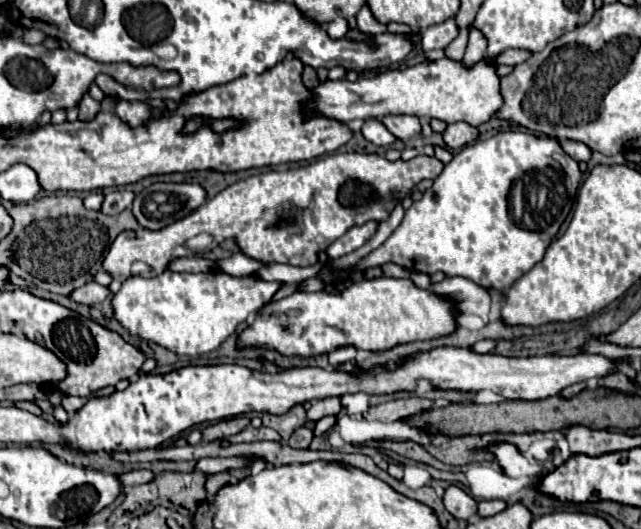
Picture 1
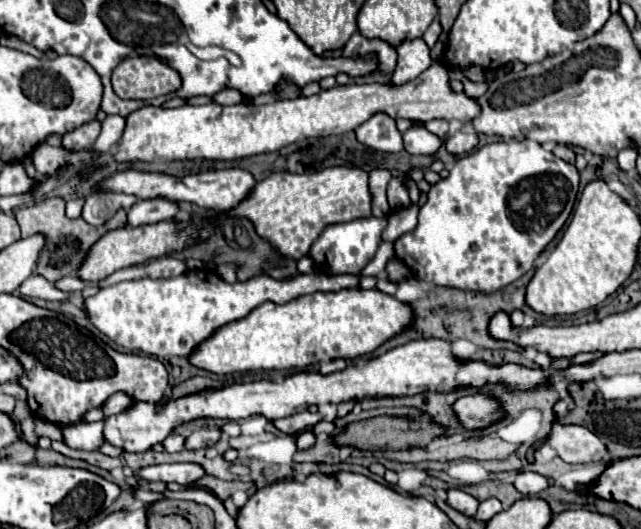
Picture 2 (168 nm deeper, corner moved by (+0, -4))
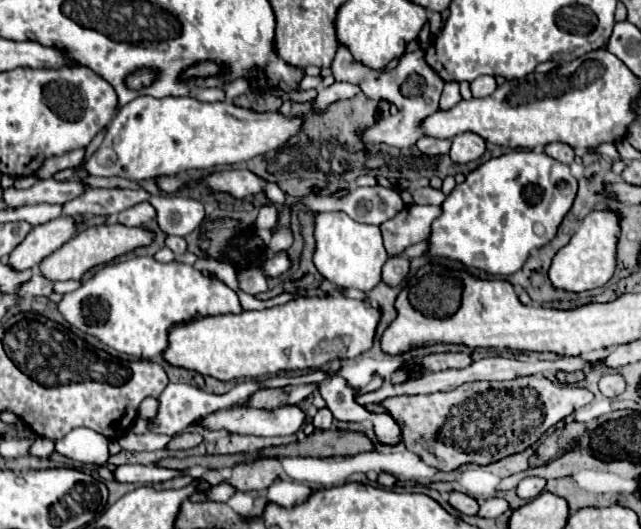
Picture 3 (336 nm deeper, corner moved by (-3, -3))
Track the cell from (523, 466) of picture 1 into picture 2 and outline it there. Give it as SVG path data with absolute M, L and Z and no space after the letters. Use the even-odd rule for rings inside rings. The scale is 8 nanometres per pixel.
M520 472L516 474L514 486L522 494L538 494L548 486L548 480L536 472Z

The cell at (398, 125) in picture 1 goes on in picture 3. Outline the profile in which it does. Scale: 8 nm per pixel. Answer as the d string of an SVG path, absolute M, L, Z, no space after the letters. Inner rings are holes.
M421 137L417 141L417 147L425 155L447 155L451 149L451 141L447 139L433 139L433 137Z

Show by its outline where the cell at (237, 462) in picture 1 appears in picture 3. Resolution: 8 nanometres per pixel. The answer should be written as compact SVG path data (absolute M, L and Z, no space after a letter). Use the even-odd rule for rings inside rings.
M119 465L113 471L113 479L119 483L139 483L139 485L153 485L163 483L171 477L183 475L181 471L153 467L153 465Z

